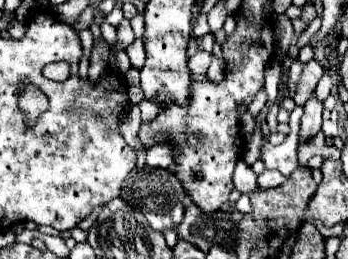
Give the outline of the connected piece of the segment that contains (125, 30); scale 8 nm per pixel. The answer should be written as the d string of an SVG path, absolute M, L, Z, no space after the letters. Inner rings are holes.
M124 18L117 28L117 42L112 46L115 50L125 50L134 40L135 35L131 28L130 21Z

